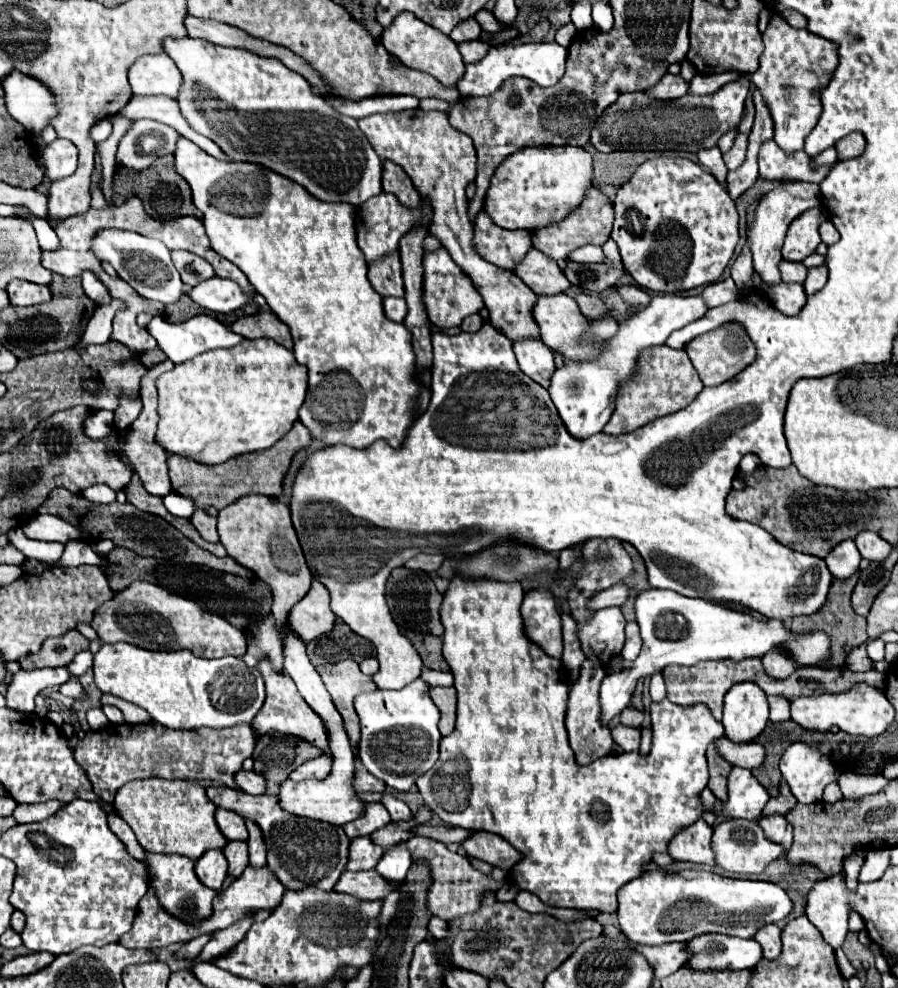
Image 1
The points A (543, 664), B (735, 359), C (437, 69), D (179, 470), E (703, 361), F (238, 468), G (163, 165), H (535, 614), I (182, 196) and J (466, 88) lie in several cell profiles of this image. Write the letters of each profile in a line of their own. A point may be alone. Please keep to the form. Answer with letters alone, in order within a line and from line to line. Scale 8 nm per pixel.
A
B E
C
D F
G I
H
J

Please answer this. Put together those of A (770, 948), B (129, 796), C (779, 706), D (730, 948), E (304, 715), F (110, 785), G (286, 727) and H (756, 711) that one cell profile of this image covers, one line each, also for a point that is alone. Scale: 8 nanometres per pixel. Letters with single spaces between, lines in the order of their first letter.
A
B
C
D
E G
F
H

